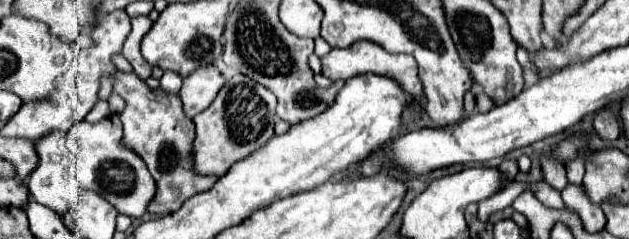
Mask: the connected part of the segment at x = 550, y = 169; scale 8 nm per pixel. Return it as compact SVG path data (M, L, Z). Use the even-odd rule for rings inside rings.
M542 158L540 164L542 164L542 170L544 170L544 180L546 180L550 186L554 186L554 189L562 191L568 184L564 166L562 166L562 164L556 164L556 162L550 160L550 158Z

